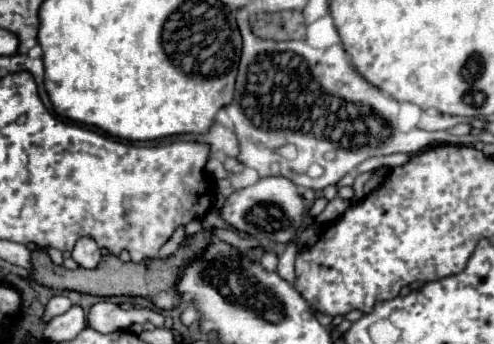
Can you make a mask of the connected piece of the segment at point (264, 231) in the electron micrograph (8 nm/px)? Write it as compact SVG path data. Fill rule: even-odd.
M265 177L255 185L235 191L223 205L221 217L239 231L245 231L255 237L267 237L275 243L291 243L301 227L307 213L305 199L297 193L297 185L285 177Z

